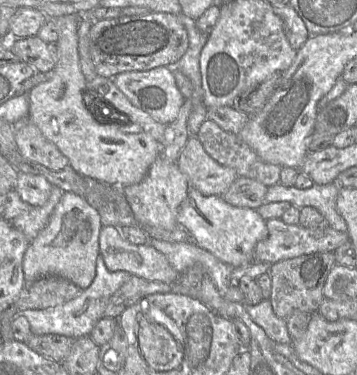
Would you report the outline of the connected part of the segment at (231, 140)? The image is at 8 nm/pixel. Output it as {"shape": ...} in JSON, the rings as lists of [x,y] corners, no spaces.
{"shape":[[[206,119],[197,133],[205,151],[219,164],[233,168],[239,177],[255,179],[267,187],[280,183],[281,166],[262,161],[240,137]]]}

